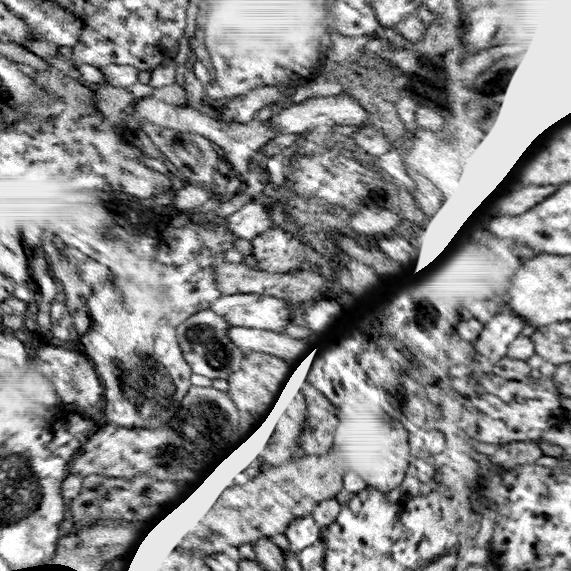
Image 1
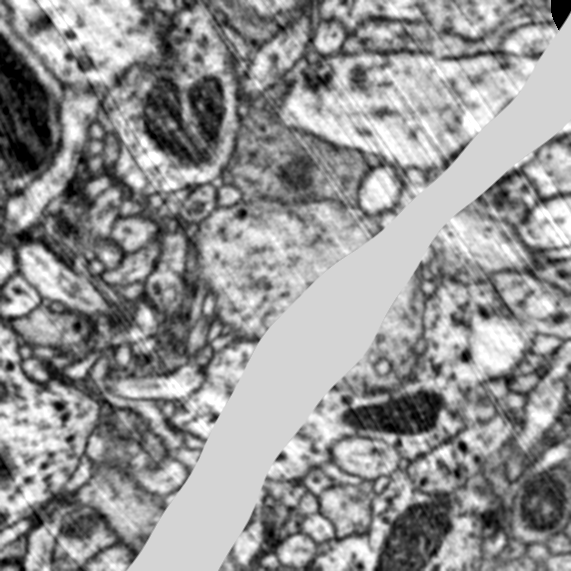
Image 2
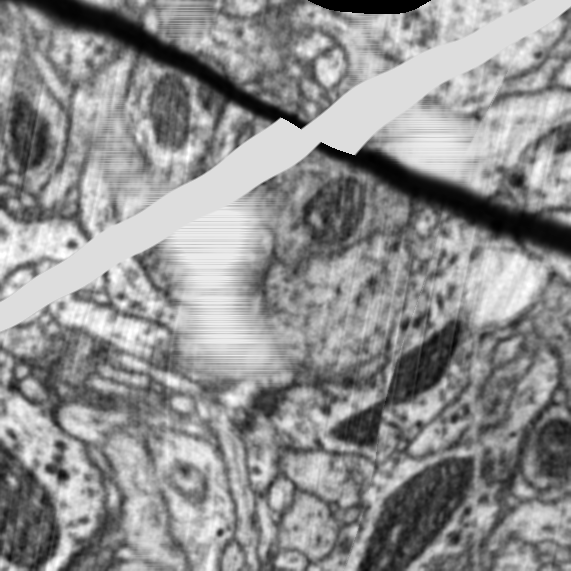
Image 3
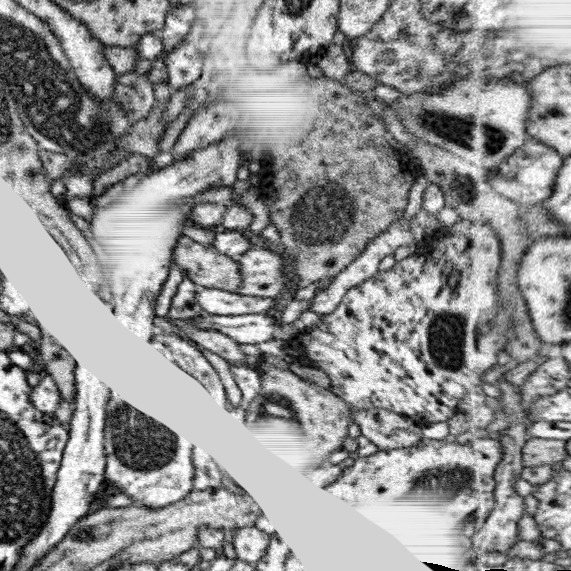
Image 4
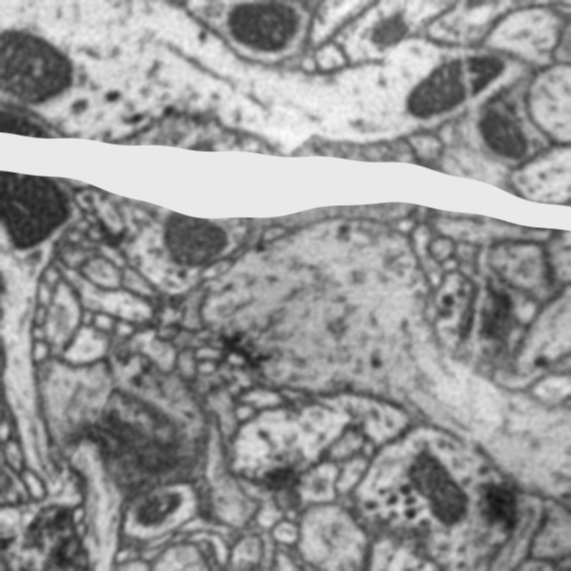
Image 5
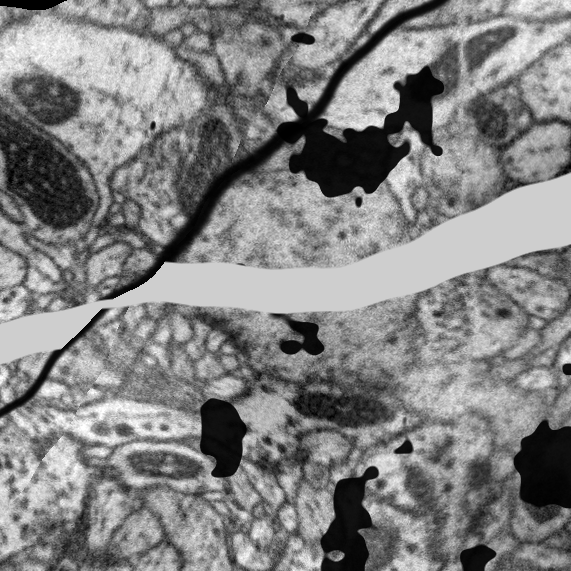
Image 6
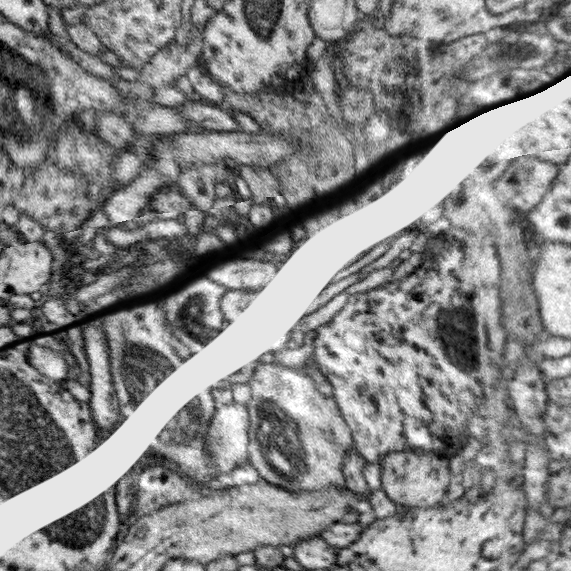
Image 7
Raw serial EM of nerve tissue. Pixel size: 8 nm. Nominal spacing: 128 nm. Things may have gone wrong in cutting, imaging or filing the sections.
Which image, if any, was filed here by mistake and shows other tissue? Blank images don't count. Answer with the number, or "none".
none

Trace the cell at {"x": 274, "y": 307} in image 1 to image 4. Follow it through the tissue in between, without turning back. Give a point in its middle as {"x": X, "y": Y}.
{"x": 214, "y": 302}

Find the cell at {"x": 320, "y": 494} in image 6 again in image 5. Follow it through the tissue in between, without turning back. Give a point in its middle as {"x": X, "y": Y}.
{"x": 330, "y": 542}

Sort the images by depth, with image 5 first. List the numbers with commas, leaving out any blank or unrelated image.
5, 6, 2, 3, 4, 7, 1

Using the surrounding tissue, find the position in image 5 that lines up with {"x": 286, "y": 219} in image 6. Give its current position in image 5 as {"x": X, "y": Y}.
{"x": 305, "y": 271}

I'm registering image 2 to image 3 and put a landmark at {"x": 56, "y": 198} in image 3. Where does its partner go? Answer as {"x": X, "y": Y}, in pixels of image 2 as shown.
{"x": 43, "y": 192}

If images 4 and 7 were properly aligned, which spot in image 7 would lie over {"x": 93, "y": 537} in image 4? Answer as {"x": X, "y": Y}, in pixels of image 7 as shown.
{"x": 148, "y": 534}

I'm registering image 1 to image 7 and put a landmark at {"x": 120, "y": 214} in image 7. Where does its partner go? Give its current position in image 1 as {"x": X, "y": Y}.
{"x": 111, "y": 190}

